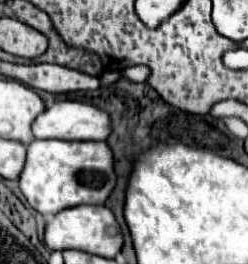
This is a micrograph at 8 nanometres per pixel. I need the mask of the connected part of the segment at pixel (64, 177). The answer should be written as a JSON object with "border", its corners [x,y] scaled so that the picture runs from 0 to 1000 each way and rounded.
{"border":[[[133,534],[109,549],[101,633],[77,663],[77,716],[117,777],[165,814],[214,814],[335,769],[415,777],[464,708],[456,580],[415,534]]]}

